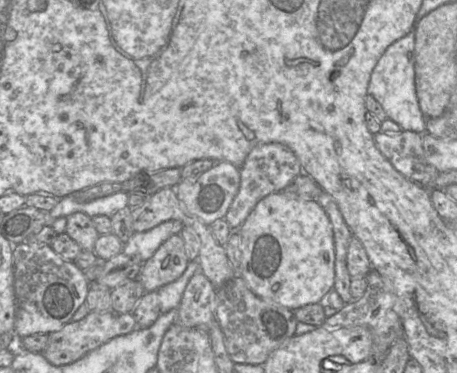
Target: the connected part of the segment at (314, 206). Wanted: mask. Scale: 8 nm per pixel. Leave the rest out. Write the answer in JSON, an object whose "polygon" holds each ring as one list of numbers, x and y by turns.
{"polygon":[[275,192,261,199,239,228,241,263,237,271,260,298,292,311,320,303,334,288,335,246,332,223,314,199]]}

